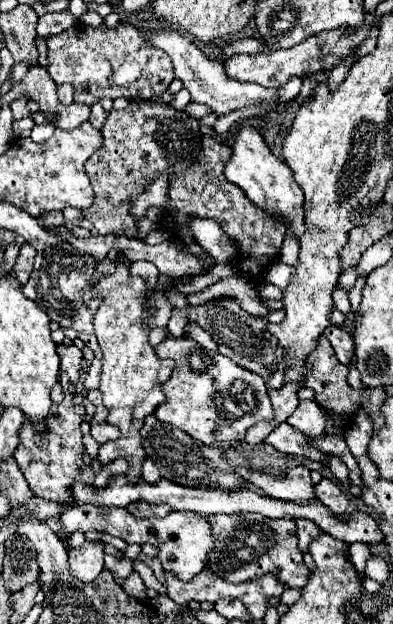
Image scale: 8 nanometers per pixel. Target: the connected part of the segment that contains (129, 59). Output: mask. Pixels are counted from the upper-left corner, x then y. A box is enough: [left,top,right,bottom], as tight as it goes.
[46,23,174,105]

